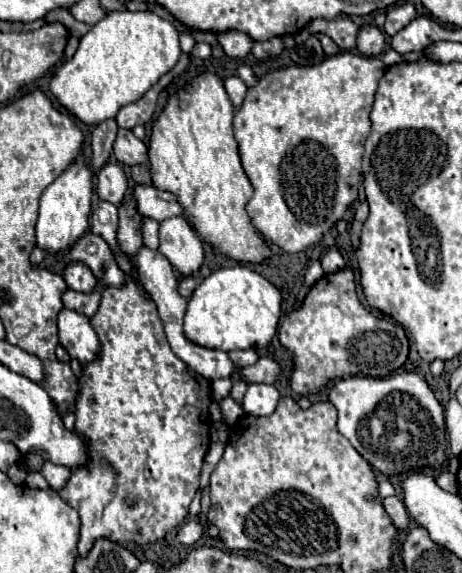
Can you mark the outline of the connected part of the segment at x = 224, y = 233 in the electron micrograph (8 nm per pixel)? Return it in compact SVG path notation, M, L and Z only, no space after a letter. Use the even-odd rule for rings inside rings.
M203 72L193 80L185 82L181 88L177 88L153 122L149 138L151 176L155 188L167 190L179 198L179 202L185 206L185 212L189 214L191 226L201 238L205 238L213 246L215 252L243 262L261 262L269 256L269 248L263 244L261 234L253 228L245 212L245 202L253 196L253 186L247 180L239 160L237 140L231 128L233 112L235 108L225 92L223 80L213 72Z

